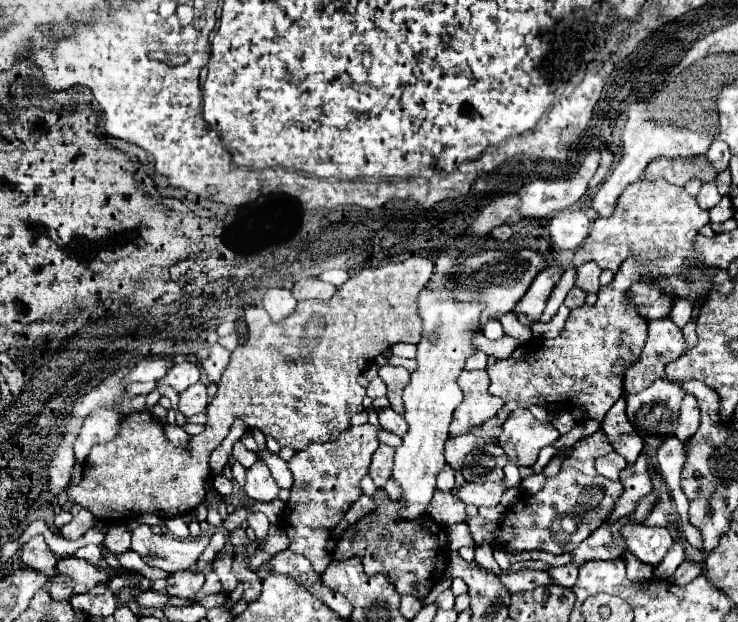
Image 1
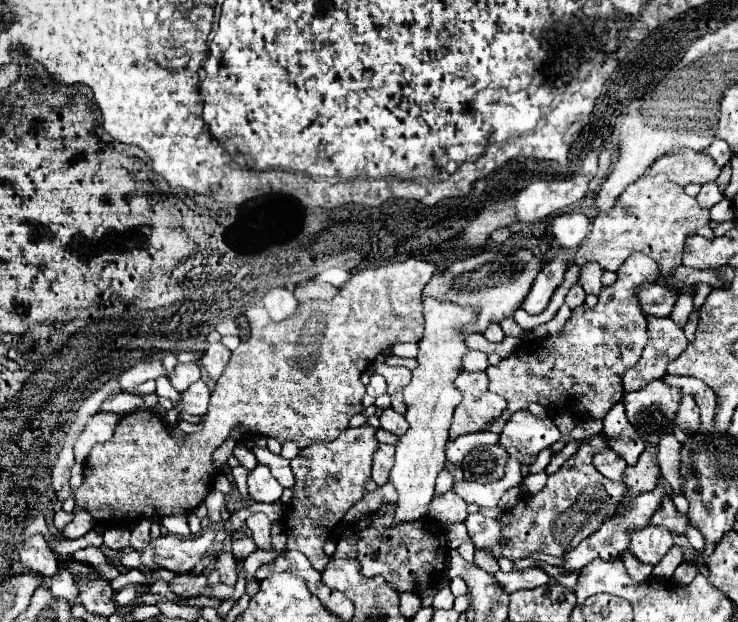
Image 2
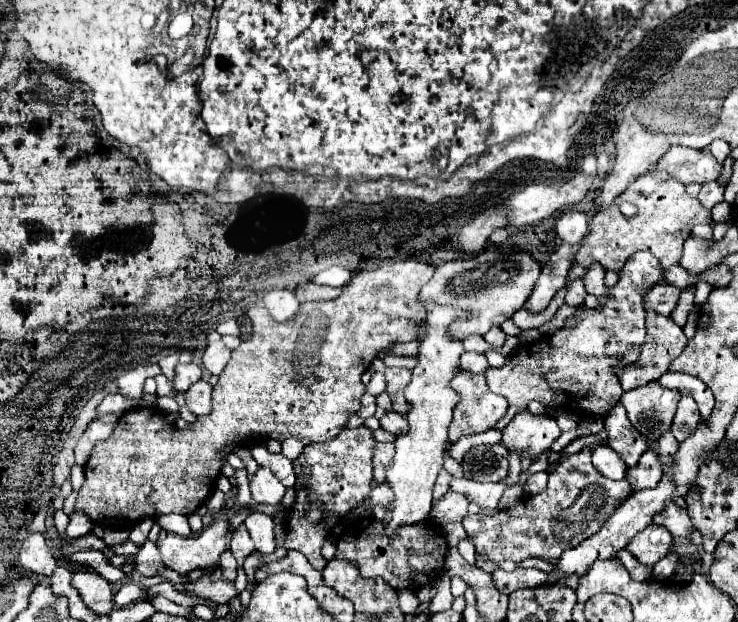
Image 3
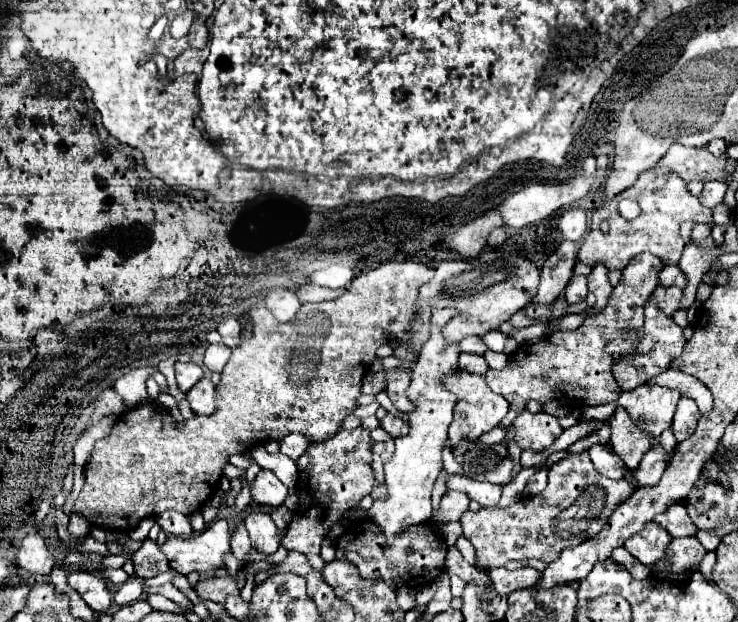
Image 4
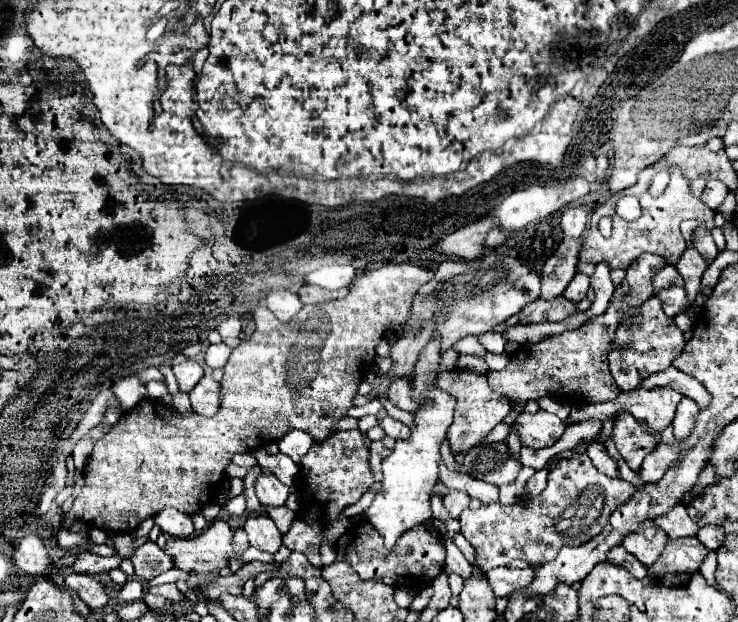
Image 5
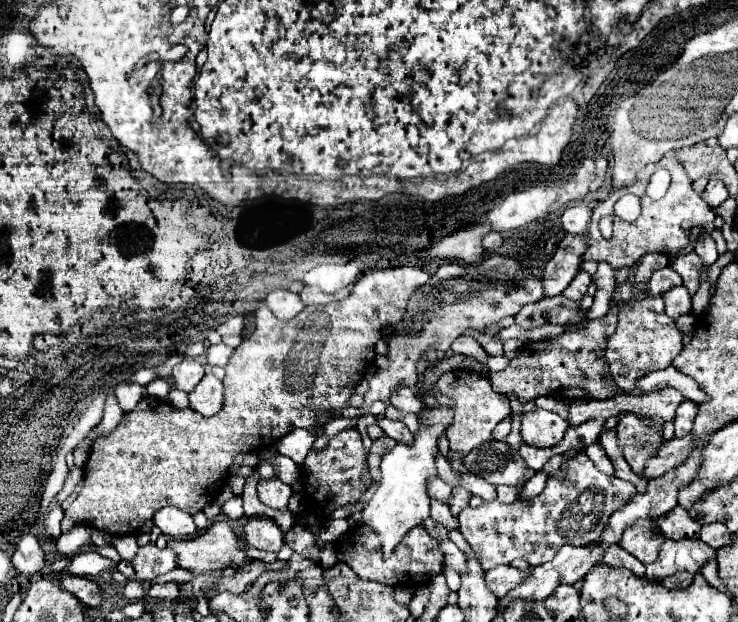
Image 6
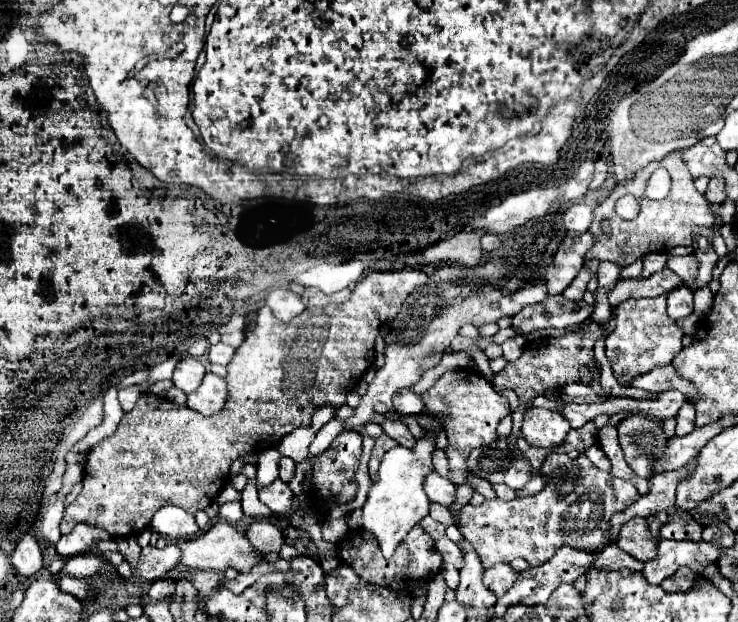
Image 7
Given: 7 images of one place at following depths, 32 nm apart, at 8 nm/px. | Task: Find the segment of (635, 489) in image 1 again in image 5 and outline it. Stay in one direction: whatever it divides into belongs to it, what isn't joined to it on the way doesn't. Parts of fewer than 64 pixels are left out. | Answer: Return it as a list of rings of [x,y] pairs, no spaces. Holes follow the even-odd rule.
[[[674,442],[672,446],[666,444],[658,444],[646,458],[644,464],[640,466],[640,480],[644,480],[644,484],[654,484],[658,482],[664,472],[670,468],[670,464],[682,454],[682,442]]]

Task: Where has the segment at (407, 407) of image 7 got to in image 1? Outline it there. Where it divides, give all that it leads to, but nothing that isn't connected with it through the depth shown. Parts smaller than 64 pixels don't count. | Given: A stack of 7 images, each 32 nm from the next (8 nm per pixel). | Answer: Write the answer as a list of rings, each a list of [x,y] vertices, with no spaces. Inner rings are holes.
[[[382,366],[378,370],[382,370],[382,374],[378,372],[378,376],[382,376],[382,380],[388,386],[390,408],[396,410],[398,414],[402,414],[404,412],[404,406],[402,406],[402,390],[404,390],[404,386],[410,380],[410,372],[404,370],[404,368],[400,368],[400,366]]]

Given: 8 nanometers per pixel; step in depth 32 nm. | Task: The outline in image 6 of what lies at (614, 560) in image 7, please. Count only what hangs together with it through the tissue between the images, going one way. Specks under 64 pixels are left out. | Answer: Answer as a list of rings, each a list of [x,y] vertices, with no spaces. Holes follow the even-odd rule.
[[[614,544],[612,548],[606,550],[602,562],[612,568],[628,568],[634,576],[640,576],[640,578],[644,576],[644,568],[646,568],[644,564],[640,564],[640,560],[636,560],[632,554],[624,552],[618,544]]]

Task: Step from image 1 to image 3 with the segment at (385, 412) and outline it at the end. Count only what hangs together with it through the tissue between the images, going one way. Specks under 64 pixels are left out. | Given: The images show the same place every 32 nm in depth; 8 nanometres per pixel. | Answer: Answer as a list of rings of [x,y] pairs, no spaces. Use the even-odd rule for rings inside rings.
[[[386,412],[382,418],[380,418],[380,426],[386,430],[386,432],[392,432],[396,436],[402,436],[404,432],[408,432],[408,420],[398,414],[398,412]]]

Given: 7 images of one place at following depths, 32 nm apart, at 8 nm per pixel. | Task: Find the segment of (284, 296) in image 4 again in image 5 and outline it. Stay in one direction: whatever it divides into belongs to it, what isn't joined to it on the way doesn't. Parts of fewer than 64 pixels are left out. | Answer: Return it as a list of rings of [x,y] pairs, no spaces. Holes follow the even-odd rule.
[[[278,288],[278,290],[268,292],[266,306],[280,322],[290,322],[298,314],[298,310],[302,308],[302,302],[294,292]]]

